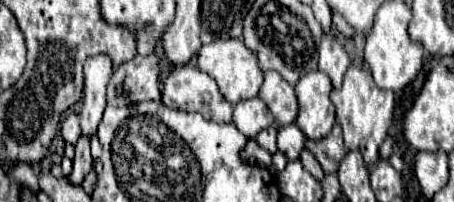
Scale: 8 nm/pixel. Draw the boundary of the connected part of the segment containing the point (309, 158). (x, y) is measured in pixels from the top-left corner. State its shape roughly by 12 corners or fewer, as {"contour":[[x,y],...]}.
{"contour":[[309,150],[301,154],[303,168],[317,180],[323,180],[323,170]]}

